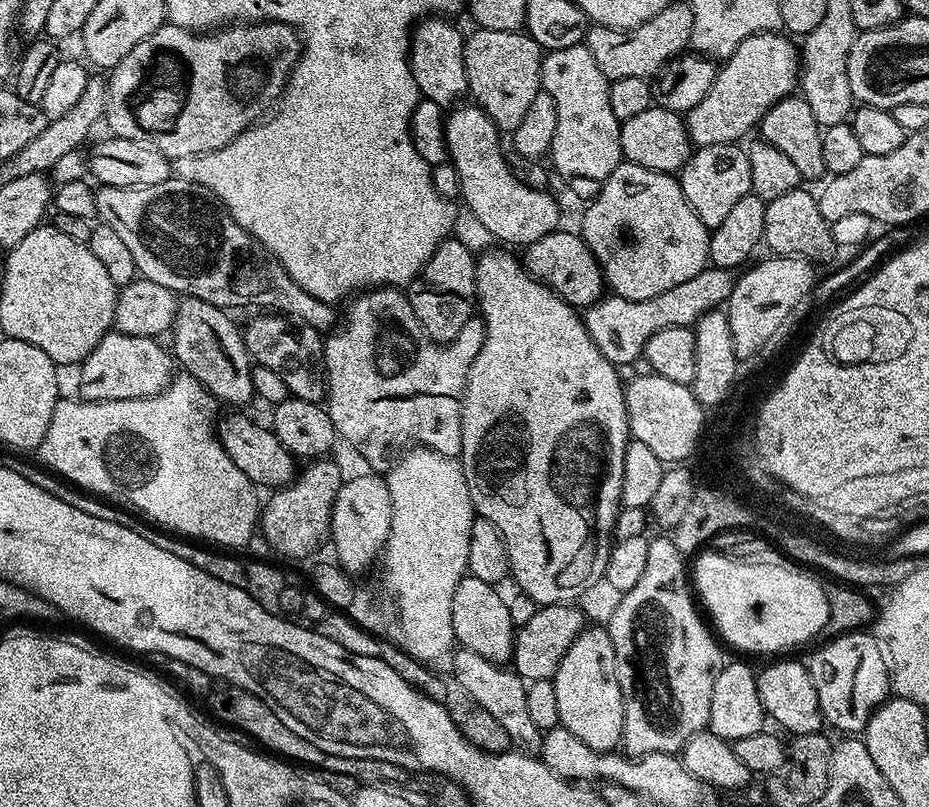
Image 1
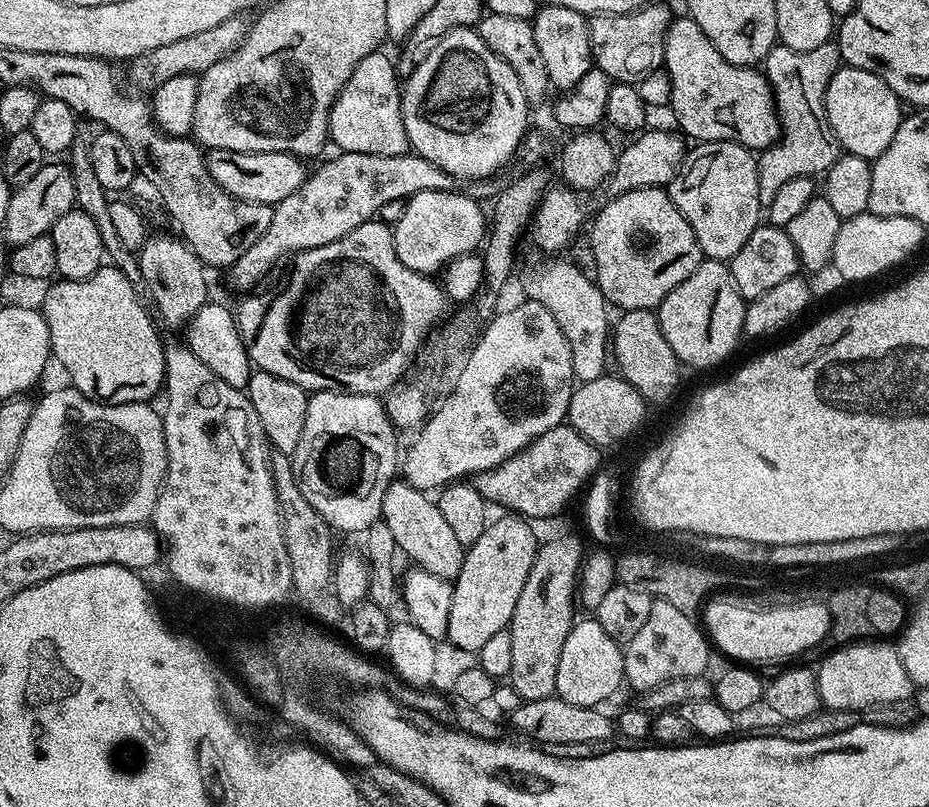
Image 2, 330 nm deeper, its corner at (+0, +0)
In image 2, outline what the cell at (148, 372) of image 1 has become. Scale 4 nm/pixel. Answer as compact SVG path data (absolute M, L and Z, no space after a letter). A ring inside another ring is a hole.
M149 235L148 240L140 247L138 259L140 259L140 272L148 283L148 292L160 311L160 316L176 328L187 325L192 316L203 304L209 303L208 280L204 277L205 265L192 253L191 248L183 239L172 236Z

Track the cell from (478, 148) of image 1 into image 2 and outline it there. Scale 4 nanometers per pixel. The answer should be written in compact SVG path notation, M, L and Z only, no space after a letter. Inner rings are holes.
M475 27L450 30L450 34L446 34L437 44L429 47L423 62L417 64L416 69L403 81L400 105L402 106L402 122L406 126L406 138L408 139L409 149L411 149L415 155L426 158L426 162L434 162L434 166L446 170L446 174L450 174L454 178L459 179L461 176L464 182L487 180L495 177L497 175L496 171L498 171L511 156L513 159L513 157L519 153L520 144L523 142L530 128L530 125L528 125L528 111L530 111L530 105L528 99L522 94L522 86L518 86L518 74L514 74L514 70L510 70L510 66L506 66L506 62L502 62L502 58L498 58L498 54L494 54L489 50L486 46L486 42L482 42L480 33Z

